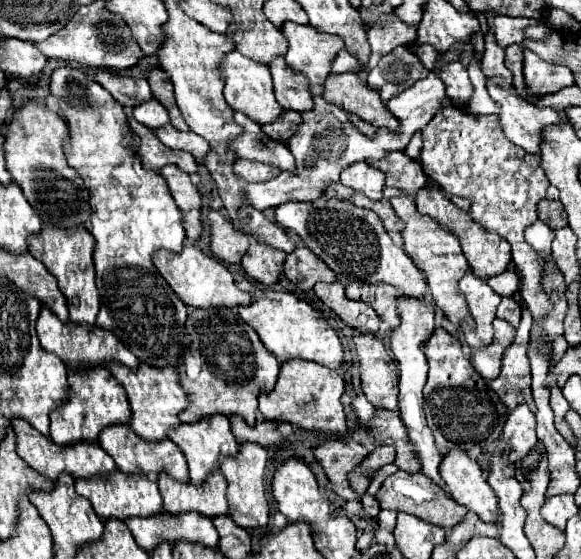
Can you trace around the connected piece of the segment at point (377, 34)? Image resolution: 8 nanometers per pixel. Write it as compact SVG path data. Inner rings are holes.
M394 16L394 20L390 20L390 22L386 22L386 26L370 26L368 42L372 46L372 54L370 54L370 62L364 70L370 72L378 64L378 60L382 56L386 56L390 50L412 44L418 38L416 32L418 32L416 24L406 24L398 16Z

